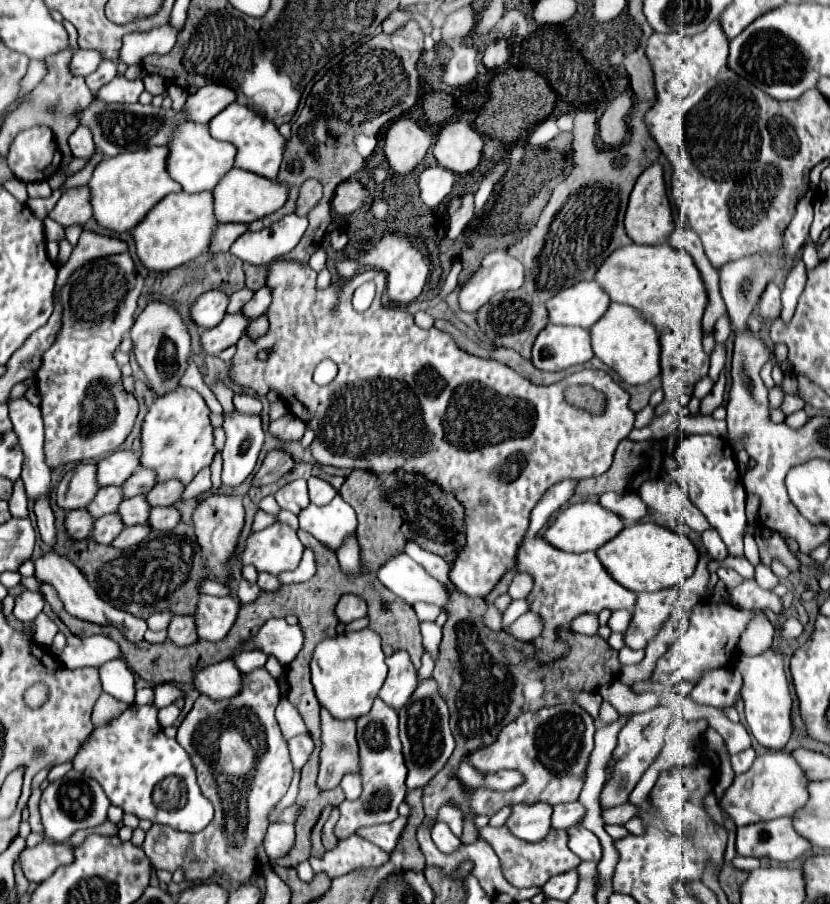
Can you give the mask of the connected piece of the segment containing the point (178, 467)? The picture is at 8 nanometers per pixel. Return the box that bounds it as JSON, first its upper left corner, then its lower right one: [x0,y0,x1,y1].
[139,386,213,486]

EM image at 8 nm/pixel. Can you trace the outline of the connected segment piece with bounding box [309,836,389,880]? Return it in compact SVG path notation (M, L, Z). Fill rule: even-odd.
M349 836L347 840L341 840L337 848L331 852L325 852L323 858L311 858L311 868L315 874L327 872L331 880L337 876L345 876L353 870L365 870L365 868L377 868L387 862L389 854L377 848L371 842L365 842L359 836Z

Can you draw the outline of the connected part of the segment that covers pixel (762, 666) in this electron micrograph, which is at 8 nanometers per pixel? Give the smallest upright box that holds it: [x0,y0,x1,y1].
[737,648,793,750]

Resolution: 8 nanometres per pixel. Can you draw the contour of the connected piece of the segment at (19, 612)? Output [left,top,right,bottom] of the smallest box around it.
[15,590,43,622]

